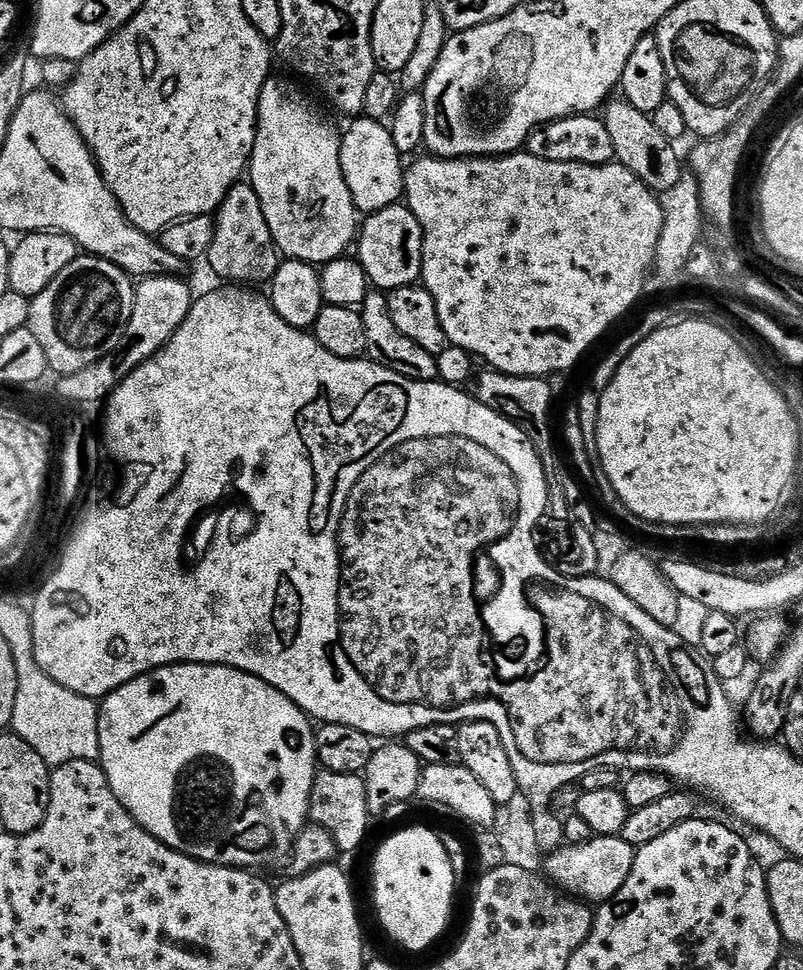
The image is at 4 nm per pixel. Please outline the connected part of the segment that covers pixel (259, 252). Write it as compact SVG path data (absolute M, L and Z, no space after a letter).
M237 182L216 209L214 219L216 230L206 257L206 264L212 267L213 274L236 286L267 285L280 269L282 256L270 234L270 226L266 226L262 202L258 202L258 194L251 183Z

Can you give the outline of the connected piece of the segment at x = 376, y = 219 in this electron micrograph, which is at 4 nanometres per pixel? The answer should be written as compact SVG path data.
M397 202L389 208L371 213L363 221L358 232L358 259L368 275L368 283L376 290L391 290L421 279L422 258L424 257L424 235L418 218L403 203Z

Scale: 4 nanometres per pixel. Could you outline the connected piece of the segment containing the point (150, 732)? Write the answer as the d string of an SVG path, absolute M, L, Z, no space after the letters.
M170 664L167 668L155 668L144 676L139 676L129 684L124 684L110 695L103 697L100 709L100 759L110 790L122 806L158 842L178 850L195 860L207 864L226 864L245 870L264 870L279 860L287 861L292 854L292 846L299 832L309 823L308 803L312 793L312 781L318 771L316 758L316 733L308 713L302 711L286 694L282 694L265 680L240 672L236 668L226 668L222 664Z

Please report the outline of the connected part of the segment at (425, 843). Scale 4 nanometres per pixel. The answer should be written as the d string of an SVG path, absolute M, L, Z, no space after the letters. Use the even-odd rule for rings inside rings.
M404 828L396 832L376 852L372 860L372 900L384 932L408 952L424 952L448 928L452 899L456 896L456 868L446 845L428 828Z

